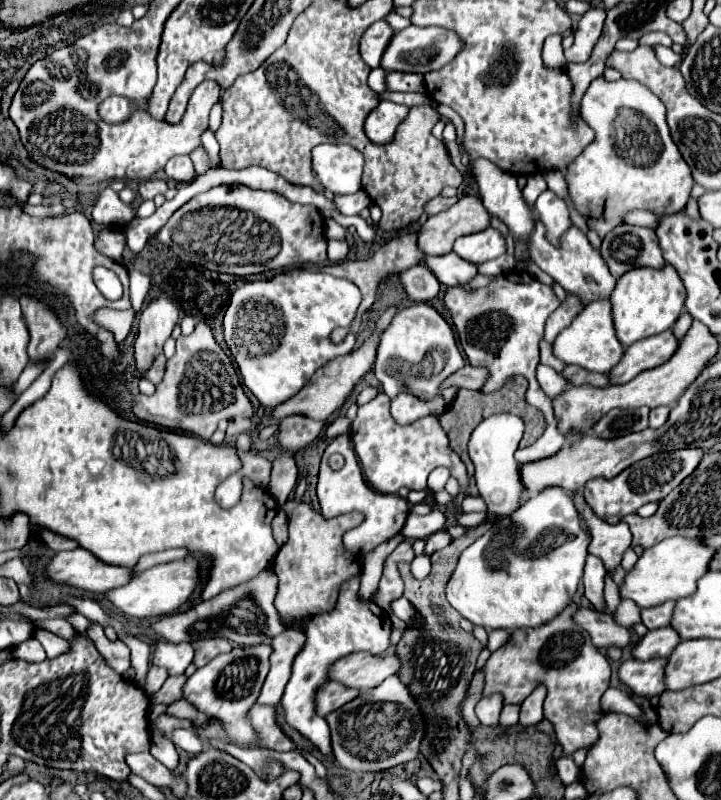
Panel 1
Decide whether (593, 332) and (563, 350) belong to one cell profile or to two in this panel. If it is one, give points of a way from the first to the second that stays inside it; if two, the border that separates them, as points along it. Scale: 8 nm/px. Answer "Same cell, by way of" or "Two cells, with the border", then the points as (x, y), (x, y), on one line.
Same cell, by way of (580, 341)

